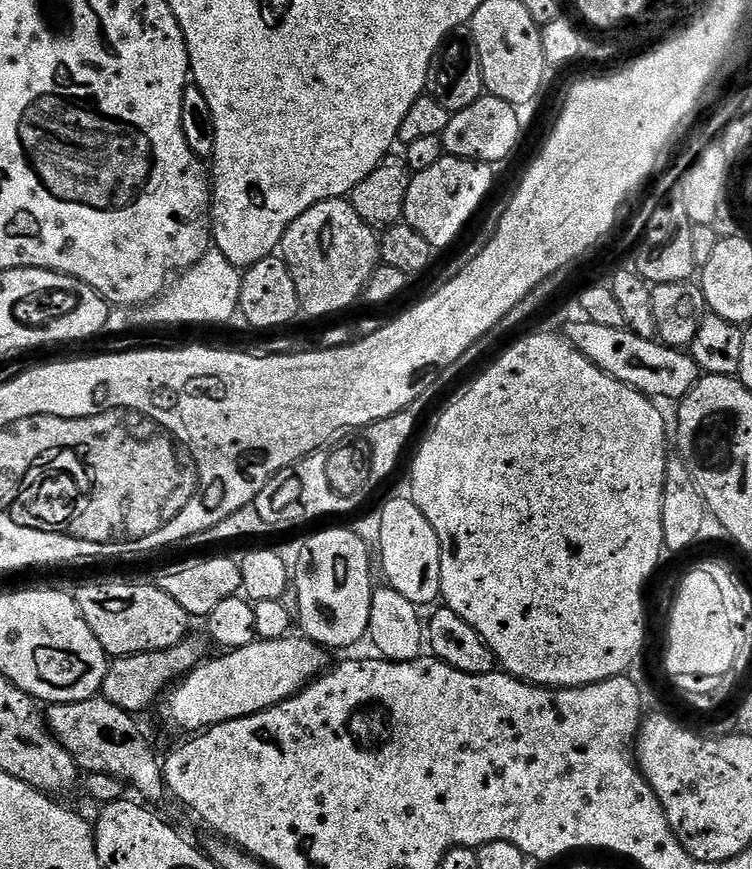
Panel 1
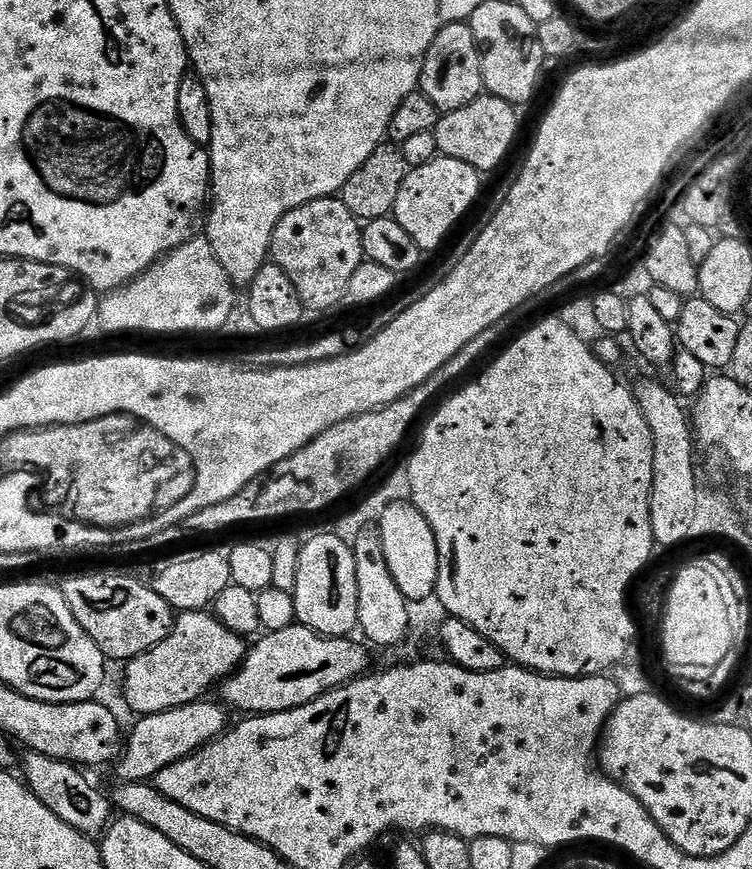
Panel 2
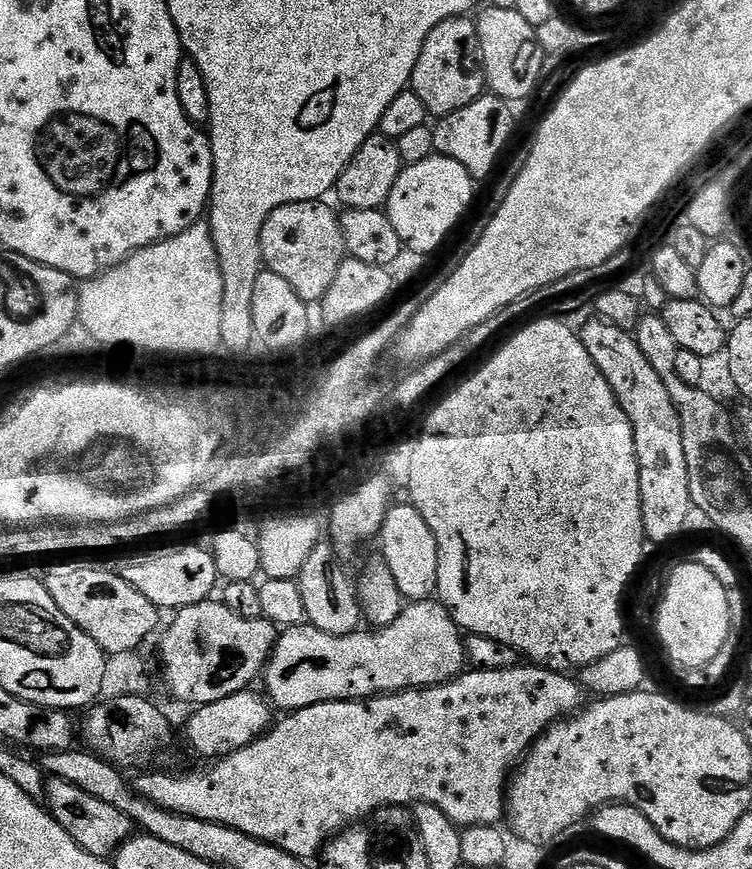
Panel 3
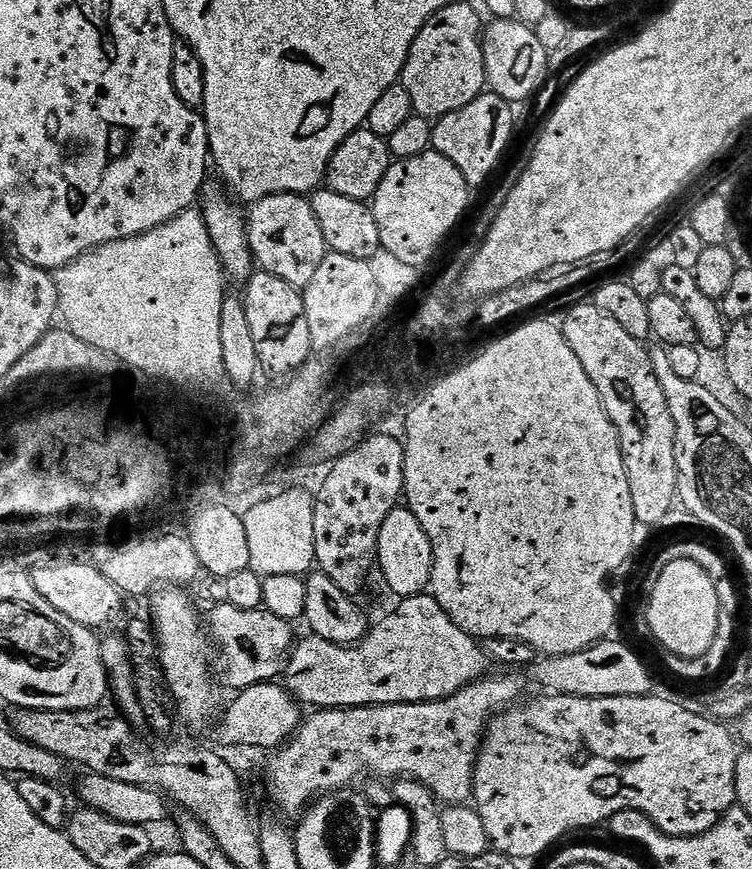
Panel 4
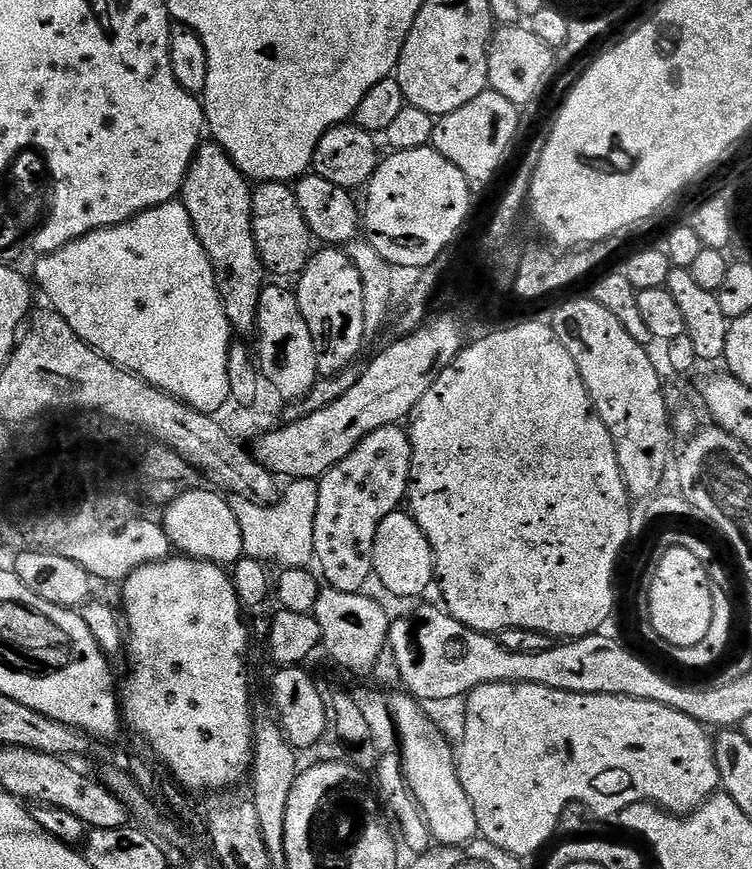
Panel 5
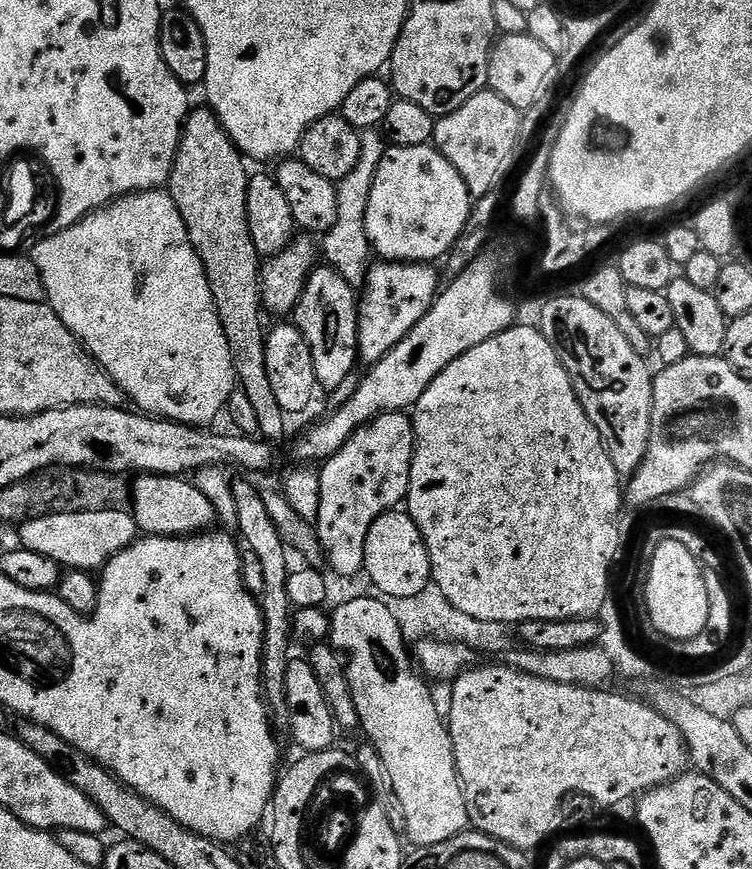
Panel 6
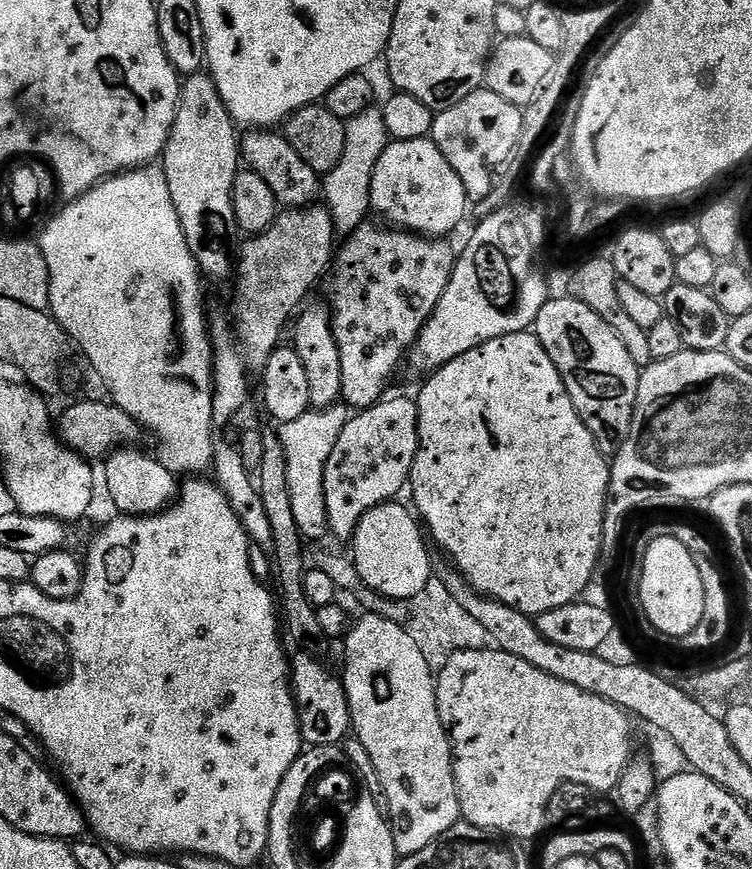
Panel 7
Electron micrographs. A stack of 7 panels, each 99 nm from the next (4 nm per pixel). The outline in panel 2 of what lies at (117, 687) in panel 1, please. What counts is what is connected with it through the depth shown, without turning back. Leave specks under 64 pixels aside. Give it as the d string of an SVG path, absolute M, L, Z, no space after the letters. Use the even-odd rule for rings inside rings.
M211 611L182 612L175 617L170 634L149 652L127 661L124 668L124 700L137 717L174 710L205 699L212 687L239 670L249 645L245 637L226 630Z

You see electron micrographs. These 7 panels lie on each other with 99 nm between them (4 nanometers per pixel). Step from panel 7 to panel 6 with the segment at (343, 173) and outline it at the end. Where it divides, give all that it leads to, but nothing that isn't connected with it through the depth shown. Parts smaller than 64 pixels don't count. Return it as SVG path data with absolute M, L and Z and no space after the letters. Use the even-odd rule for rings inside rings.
M364 130L360 132L360 141L362 142L362 154L358 154L358 166L354 166L354 170L350 170L350 174L346 174L346 178L342 178L336 184L336 193L338 194L338 222L334 222L334 226L329 232L323 233L324 248L322 244L322 256L326 259L327 267L333 268L338 274L342 274L342 278L346 278L346 282L350 282L354 286L363 285L368 278L368 270L374 260L374 253L371 244L368 243L368 235L366 234L366 206L370 206L370 186L374 186L374 174L378 174L378 162L382 162L386 151L386 140L379 131Z

